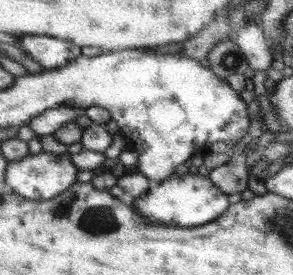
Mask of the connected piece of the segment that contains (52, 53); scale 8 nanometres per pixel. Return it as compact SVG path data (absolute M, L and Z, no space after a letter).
M19 35L20 48L46 69L62 67L80 57L81 47L74 42L47 35Z

